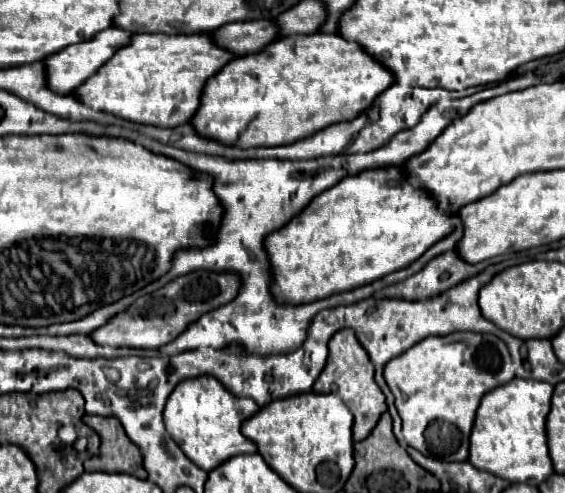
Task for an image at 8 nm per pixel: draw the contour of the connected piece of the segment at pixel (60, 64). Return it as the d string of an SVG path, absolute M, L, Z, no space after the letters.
M108 28L108 30L100 32L100 34L96 34L88 42L68 46L68 48L60 50L60 54L52 54L52 58L44 60L46 62L46 74L48 74L48 86L52 90L56 90L58 94L74 92L80 84L84 84L90 76L94 76L98 72L98 68L104 66L114 56L114 52L118 52L122 46L126 46L126 42L132 40L132 36L134 34L126 34L126 30Z

